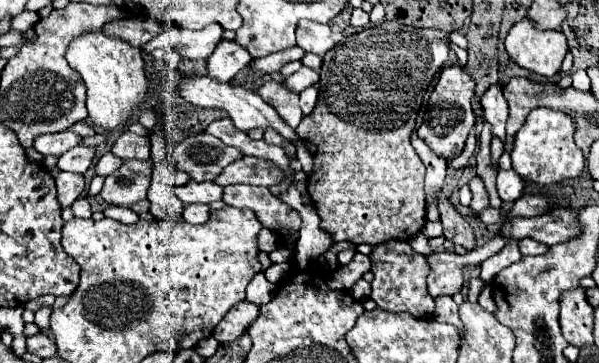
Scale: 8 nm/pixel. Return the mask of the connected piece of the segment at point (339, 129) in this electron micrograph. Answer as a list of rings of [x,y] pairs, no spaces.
[[[384,21],[356,35],[344,37],[334,45],[322,61],[318,103],[314,111],[296,127],[298,137],[316,145],[312,175],[308,175],[308,195],[320,217],[320,229],[330,233],[332,241],[368,243],[398,239],[410,241],[426,223],[424,195],[424,165],[410,145],[410,135],[416,127],[416,115],[422,97],[432,79],[448,59],[450,37],[440,29],[406,27],[398,21]]]

